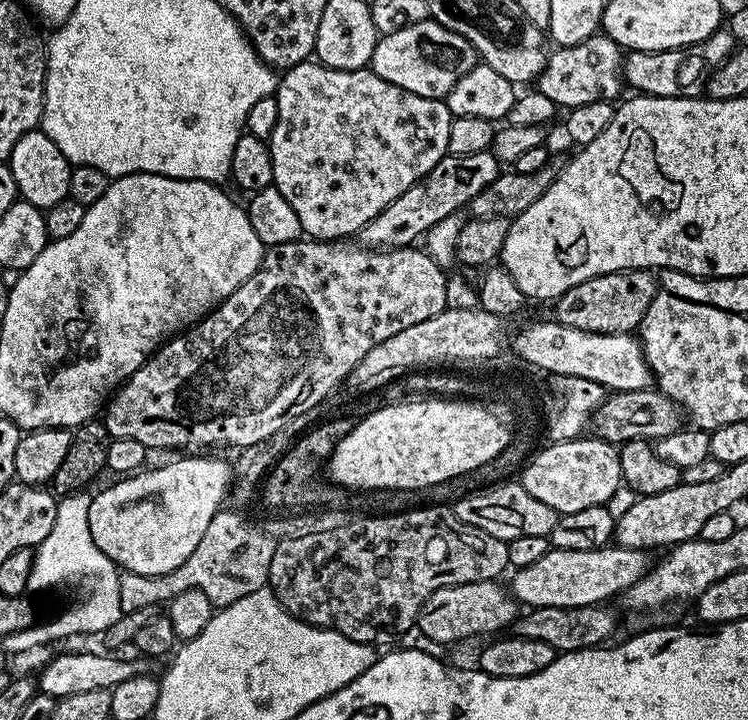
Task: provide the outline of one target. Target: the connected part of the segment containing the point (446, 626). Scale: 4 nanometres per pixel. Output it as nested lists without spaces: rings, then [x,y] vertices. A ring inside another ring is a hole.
[[[499,579],[483,580],[442,586],[442,590],[434,590],[434,594],[430,594],[426,602],[422,602],[420,613],[416,615],[415,627],[418,632],[420,628],[426,639],[433,640],[436,644],[452,644],[455,640],[468,640],[471,636],[482,635],[483,632],[500,634],[511,629],[518,615],[518,601],[500,583]]]

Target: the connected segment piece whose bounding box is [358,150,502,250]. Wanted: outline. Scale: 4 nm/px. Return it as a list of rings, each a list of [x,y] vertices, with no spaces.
[[[489,150],[478,154],[458,154],[444,156],[420,179],[420,183],[410,186],[406,194],[402,194],[382,214],[374,217],[365,228],[360,229],[358,240],[363,247],[373,250],[387,250],[390,248],[407,248],[415,245],[430,230],[436,222],[442,221],[447,215],[454,215],[467,209],[494,178],[498,178],[502,165],[496,158],[496,153]]]

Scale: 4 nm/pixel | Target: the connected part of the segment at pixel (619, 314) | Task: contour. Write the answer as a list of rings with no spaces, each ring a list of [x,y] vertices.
[[[629,268],[627,272],[611,272],[590,278],[566,290],[554,302],[554,319],[562,326],[586,330],[594,334],[632,334],[639,329],[658,287],[658,276],[647,268]]]

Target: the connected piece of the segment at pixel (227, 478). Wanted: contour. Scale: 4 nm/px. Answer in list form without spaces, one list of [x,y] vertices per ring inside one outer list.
[[[188,454],[185,460],[172,460],[169,464],[164,464],[161,468],[149,467],[147,470],[141,470],[135,474],[129,475],[127,478],[120,478],[117,484],[112,484],[109,488],[104,488],[95,497],[94,495],[88,502],[88,521],[90,522],[90,538],[94,538],[94,546],[98,546],[98,550],[102,550],[102,554],[106,554],[106,558],[111,560],[113,565],[122,566],[121,569],[125,573],[134,575],[160,576],[170,574],[171,571],[177,570],[188,558],[193,554],[194,548],[198,546],[198,542],[202,539],[203,531],[209,526],[210,520],[214,518],[216,512],[219,512],[226,497],[230,492],[232,483],[232,469],[229,461],[215,460],[214,457],[208,456],[212,454]]]

